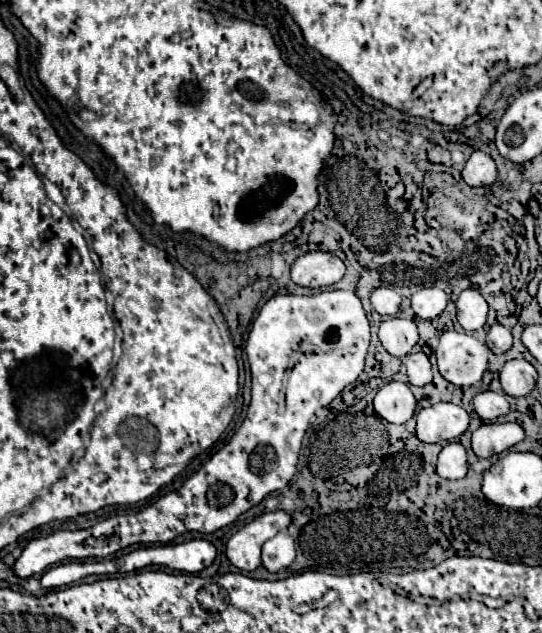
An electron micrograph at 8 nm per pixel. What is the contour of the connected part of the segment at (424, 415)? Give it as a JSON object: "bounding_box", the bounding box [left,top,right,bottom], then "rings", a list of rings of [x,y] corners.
{"bounding_box":[417,403,469,443],"rings":[[[437,403],[417,415],[417,437],[423,443],[447,443],[469,427],[469,413],[453,403]]]}

